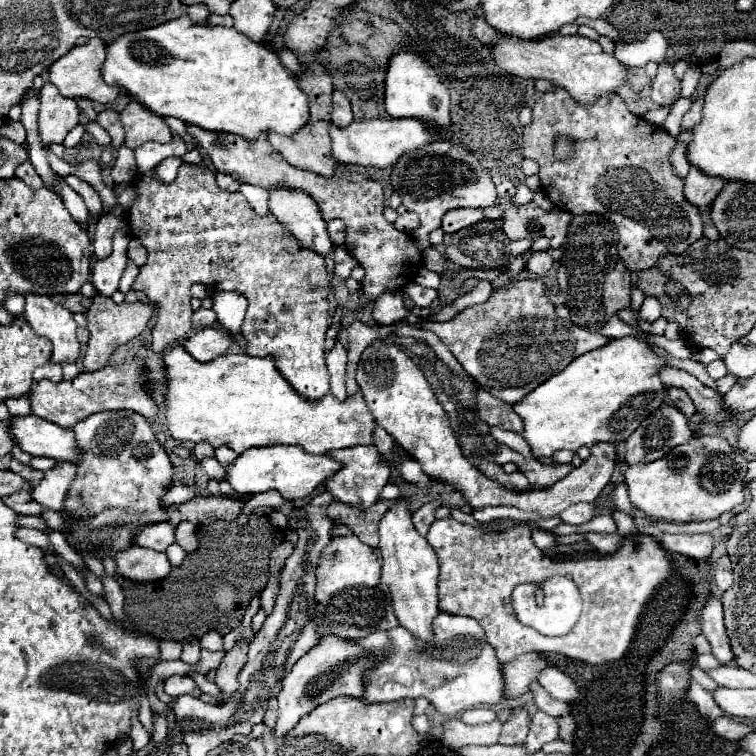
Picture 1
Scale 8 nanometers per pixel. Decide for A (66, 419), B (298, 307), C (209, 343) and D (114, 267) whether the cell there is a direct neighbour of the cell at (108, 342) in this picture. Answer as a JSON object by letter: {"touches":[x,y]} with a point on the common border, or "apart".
{"A":{"touches":[94,369]},"B":{"touches":[151,303]},"C":"apart","D":{"touches":[104,295]}}

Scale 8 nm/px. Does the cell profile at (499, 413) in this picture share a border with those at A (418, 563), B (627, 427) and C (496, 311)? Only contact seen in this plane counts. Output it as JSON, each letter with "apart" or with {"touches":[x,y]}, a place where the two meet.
{"A":"apart","B":{"touches":[519,417]},"C":{"touches":[494,395]}}

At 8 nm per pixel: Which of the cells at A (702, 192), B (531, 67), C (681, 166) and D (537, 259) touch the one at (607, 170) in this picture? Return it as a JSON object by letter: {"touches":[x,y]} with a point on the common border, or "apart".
{"A":{"touches":[686,199]},"B":{"touches":[577,100]},"C":{"touches":[671,164]},"D":"apart"}

